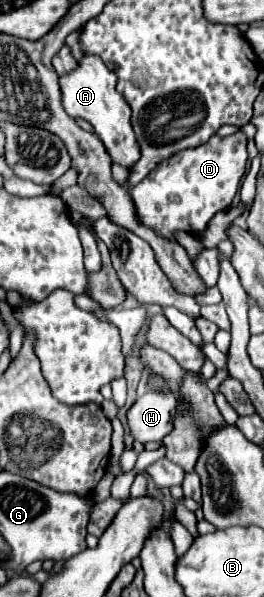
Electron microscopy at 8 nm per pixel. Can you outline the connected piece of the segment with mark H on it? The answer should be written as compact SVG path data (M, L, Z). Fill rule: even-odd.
M148 391L126 411L126 423L134 441L162 441L172 429L174 413L176 401L172 395L158 395Z

